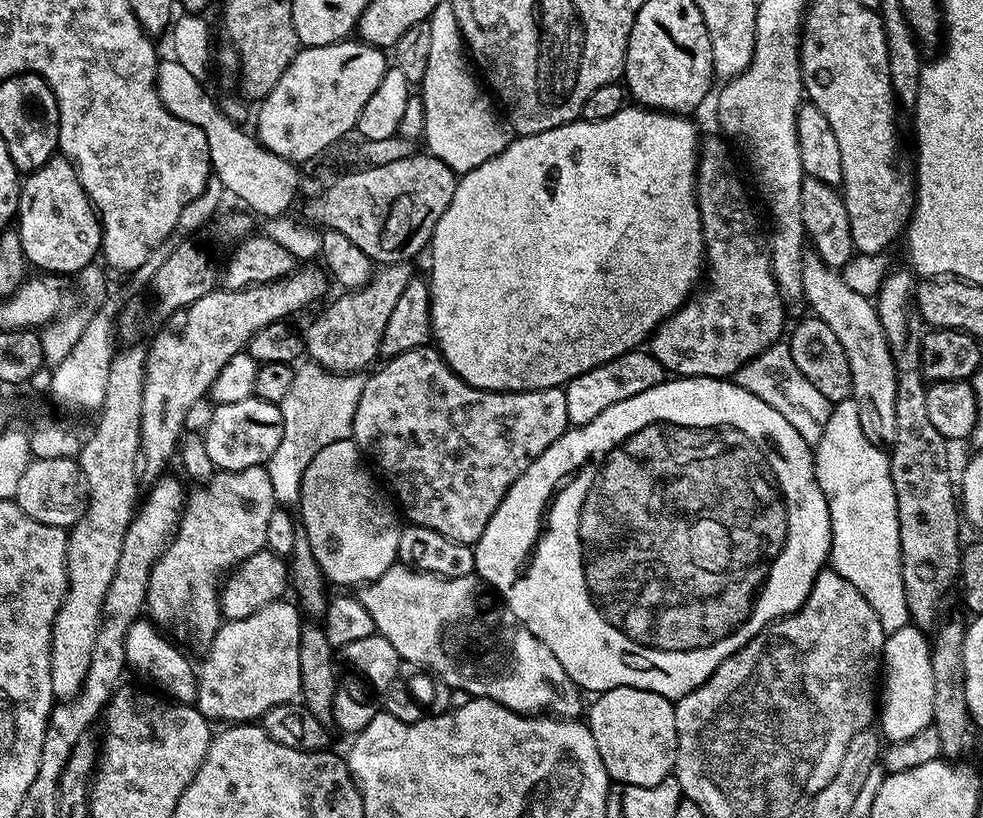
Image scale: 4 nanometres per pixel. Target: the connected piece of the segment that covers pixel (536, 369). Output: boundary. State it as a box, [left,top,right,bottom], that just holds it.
[426,106,706,392]

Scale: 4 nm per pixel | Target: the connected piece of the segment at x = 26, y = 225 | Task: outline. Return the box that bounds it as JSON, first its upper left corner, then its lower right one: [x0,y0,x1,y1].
[16,154,100,274]

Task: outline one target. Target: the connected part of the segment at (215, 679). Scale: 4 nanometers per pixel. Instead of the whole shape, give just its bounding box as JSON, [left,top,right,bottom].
[194,599,302,722]

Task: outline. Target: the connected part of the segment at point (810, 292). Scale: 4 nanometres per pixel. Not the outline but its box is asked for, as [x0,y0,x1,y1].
[802,250,898,442]

